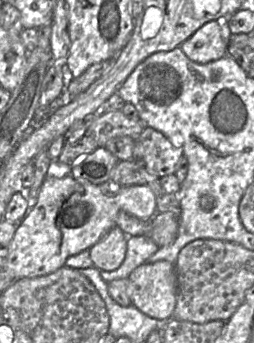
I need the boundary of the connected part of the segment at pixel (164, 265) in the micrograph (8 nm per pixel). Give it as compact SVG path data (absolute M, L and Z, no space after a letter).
M160 260L146 262L127 278L127 294L132 304L157 320L170 320L177 301L177 277L174 264Z

